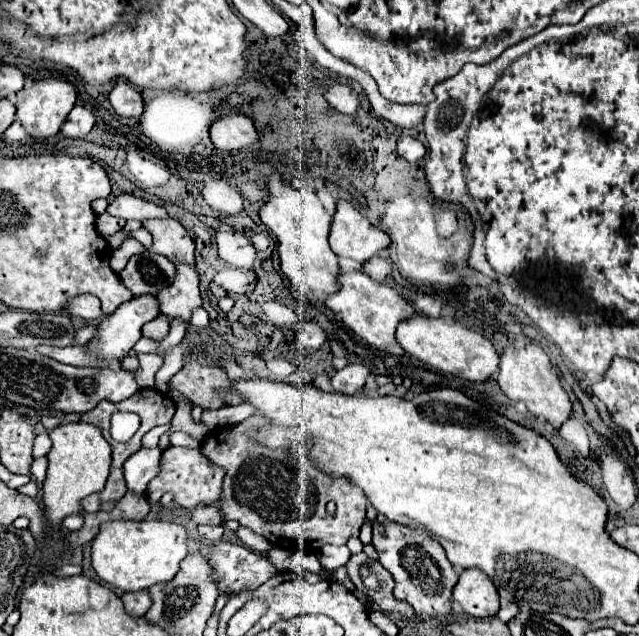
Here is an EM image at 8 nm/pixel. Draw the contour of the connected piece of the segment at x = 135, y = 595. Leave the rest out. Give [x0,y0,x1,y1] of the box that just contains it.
[121,590,151,616]

